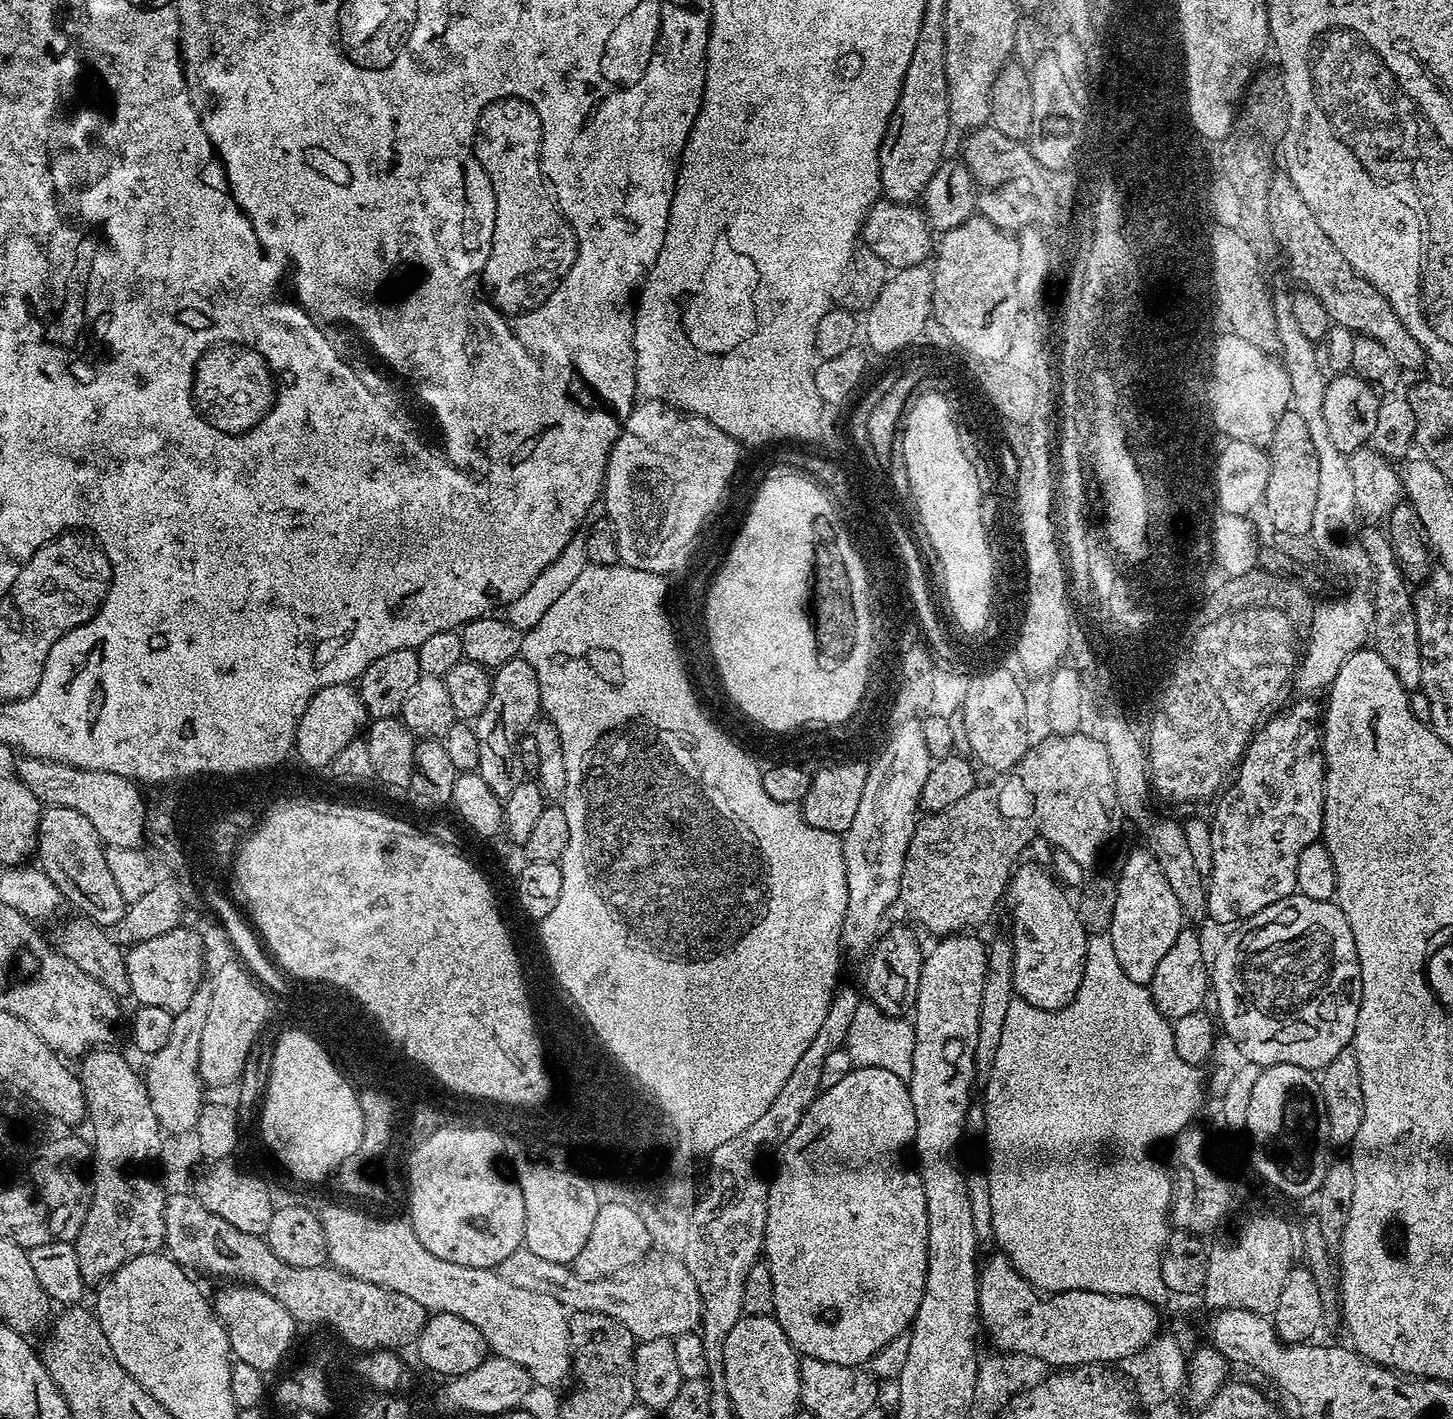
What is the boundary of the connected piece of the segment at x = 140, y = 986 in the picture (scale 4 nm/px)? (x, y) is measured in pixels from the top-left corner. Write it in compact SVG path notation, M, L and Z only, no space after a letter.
M181 926L170 934L139 941L125 955L132 996L142 1006L161 1007L170 1013L184 1012L197 997L204 966L204 940L194 929Z

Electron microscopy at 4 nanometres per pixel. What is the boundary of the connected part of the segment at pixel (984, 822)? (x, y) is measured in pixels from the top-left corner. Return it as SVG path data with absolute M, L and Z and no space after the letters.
M1074 733L1072 739L1049 740L1047 744L1031 746L1027 754L993 784L981 783L970 790L966 798L954 802L954 806L925 815L919 821L905 855L899 903L905 904L913 918L926 931L933 932L933 937L943 938L965 930L976 930L979 924L991 918L996 903L1005 899L1014 865L1020 860L1020 851L1035 836L1041 836L1048 844L1055 841L1064 845L1075 856L1078 866L1090 870L1100 851L1125 824L1126 817L1118 802L1114 767L1110 766L1110 754L1106 754L1101 744Z

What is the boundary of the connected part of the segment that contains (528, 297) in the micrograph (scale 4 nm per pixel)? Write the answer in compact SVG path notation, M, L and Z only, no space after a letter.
M500 104L480 124L480 160L488 164L488 172L496 180L496 192L500 192L496 248L492 248L492 260L488 260L488 292L508 312L508 324L536 316L528 308L548 288L556 288L556 280L572 264L572 236L560 224L560 216L556 216L556 208L552 208L552 200L548 200L548 192L540 184L540 172L536 172L536 140L540 140L536 116L524 104Z

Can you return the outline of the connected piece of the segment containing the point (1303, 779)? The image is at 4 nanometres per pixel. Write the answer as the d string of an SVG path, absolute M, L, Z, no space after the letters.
M1312 698L1297 700L1289 712L1273 720L1265 719L1257 727L1234 779L1215 801L1216 813L1210 816L1209 830L1213 864L1206 876L1209 921L1235 926L1266 910L1266 906L1274 906L1274 902L1293 895L1298 858L1306 846L1321 839L1324 831L1322 708Z

